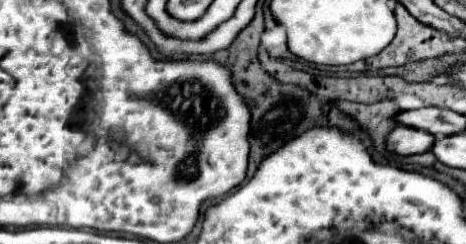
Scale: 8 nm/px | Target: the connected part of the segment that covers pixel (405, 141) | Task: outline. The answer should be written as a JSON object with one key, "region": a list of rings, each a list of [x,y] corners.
{"region":[[[396,126],[388,136],[388,148],[396,154],[410,156],[410,154],[422,154],[430,152],[436,138],[424,130],[414,130],[410,126]]]}

